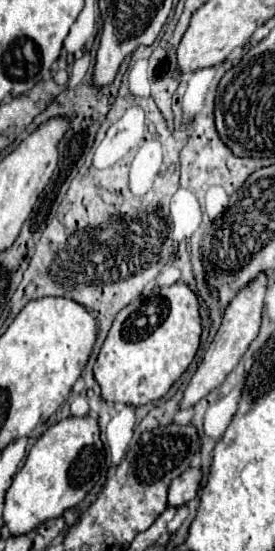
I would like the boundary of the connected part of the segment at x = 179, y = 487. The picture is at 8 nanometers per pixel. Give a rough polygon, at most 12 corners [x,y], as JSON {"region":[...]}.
{"region":[[190,467],[170,485],[168,505],[192,501],[198,495],[202,471]]}

